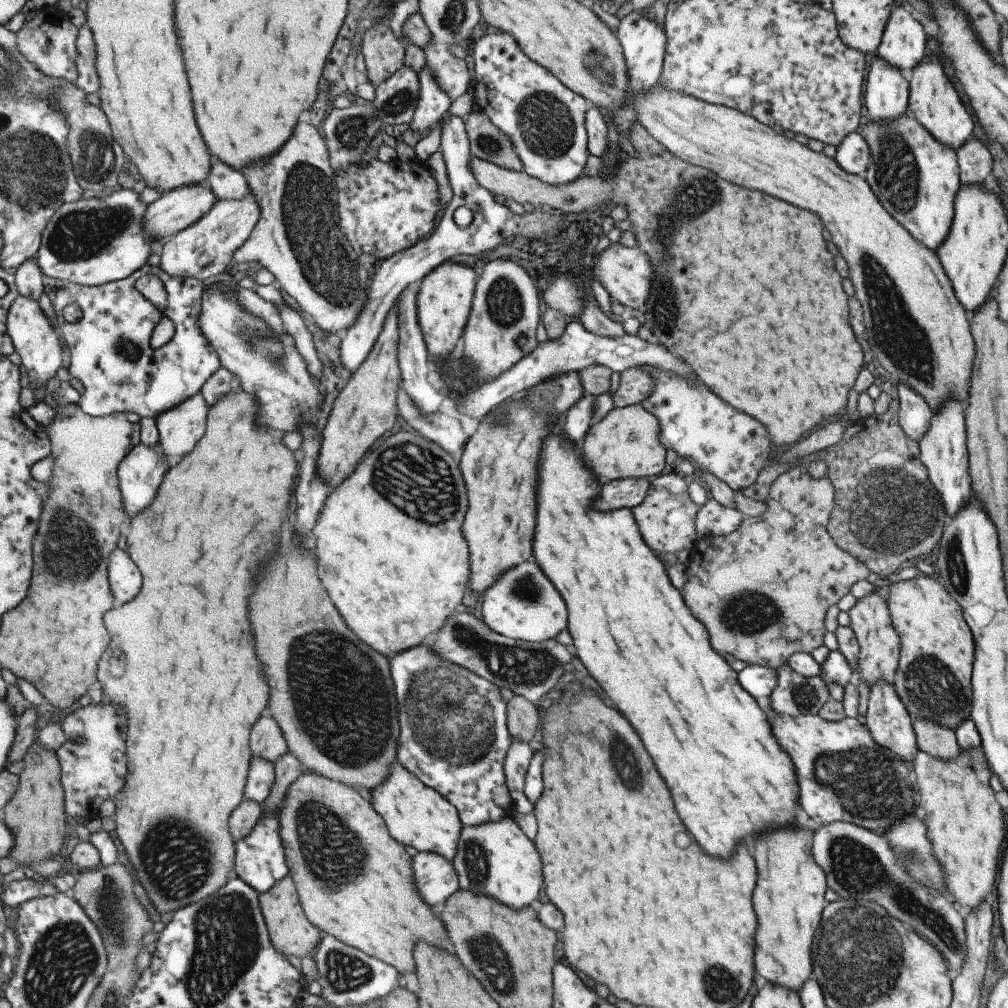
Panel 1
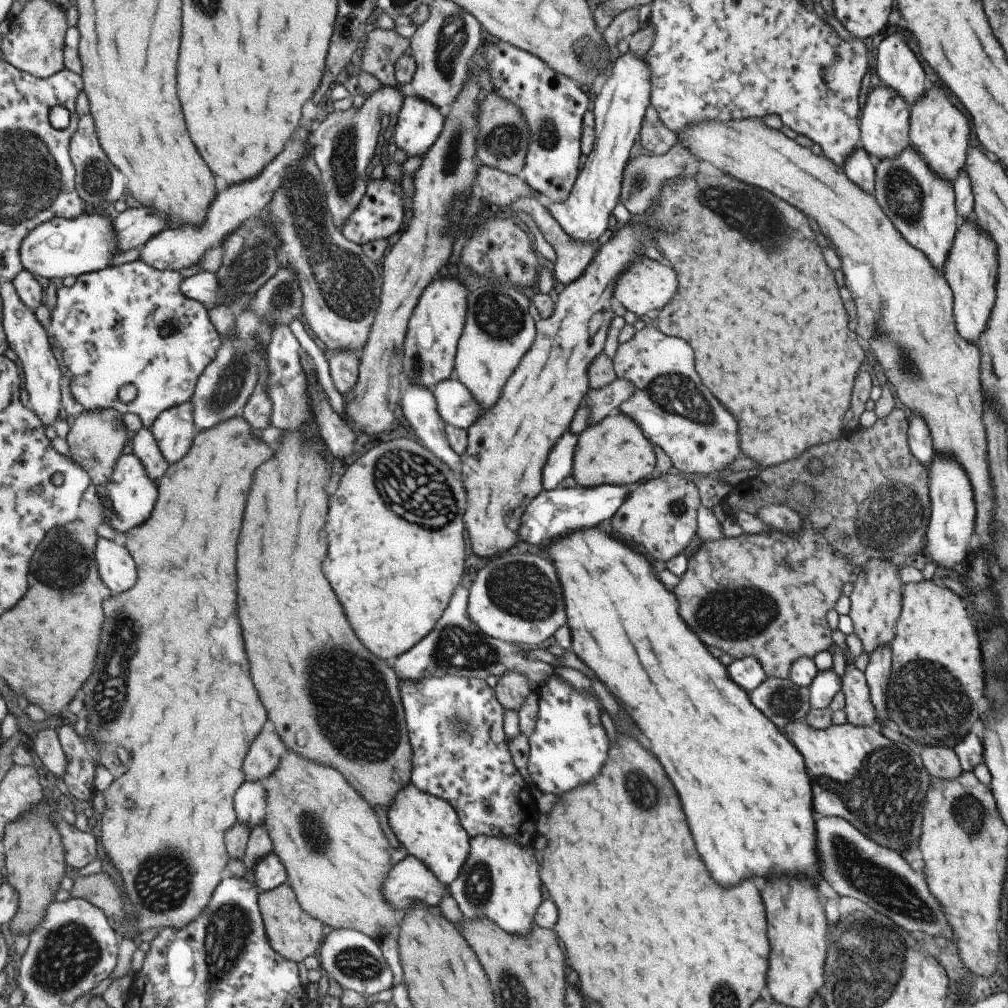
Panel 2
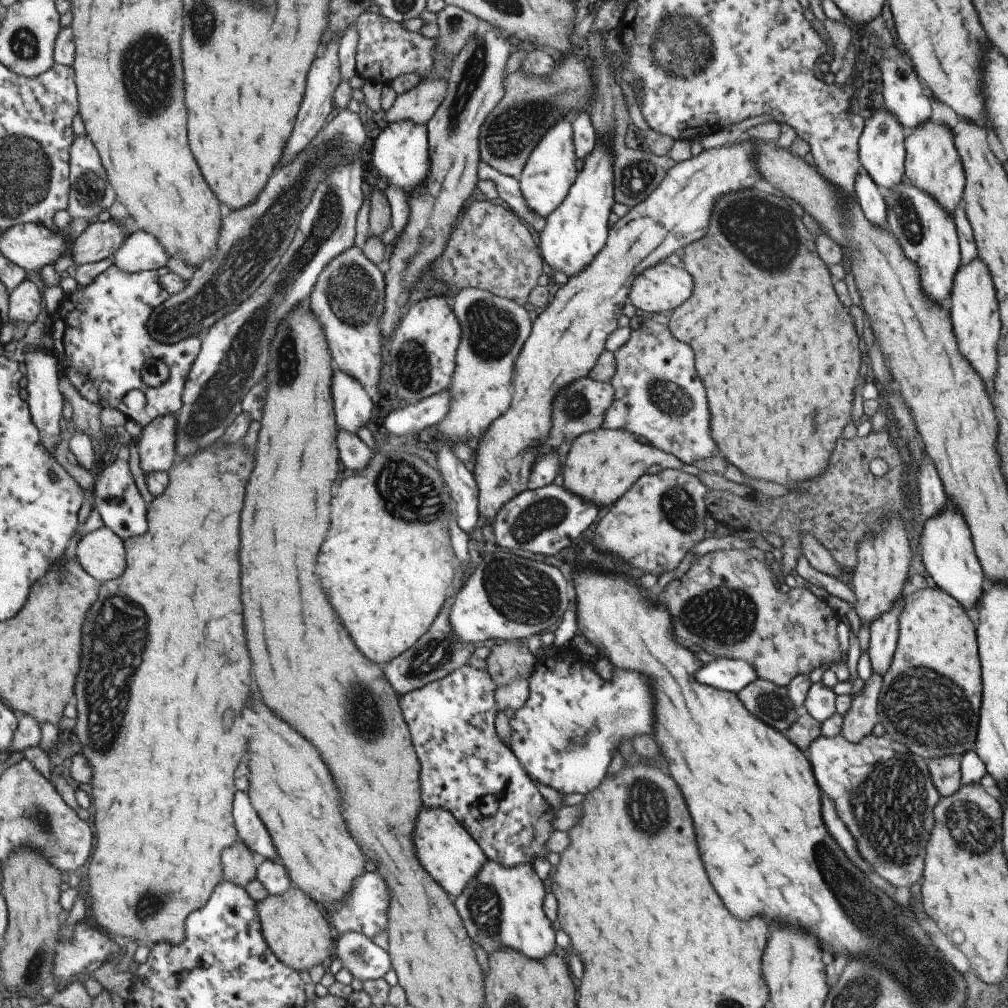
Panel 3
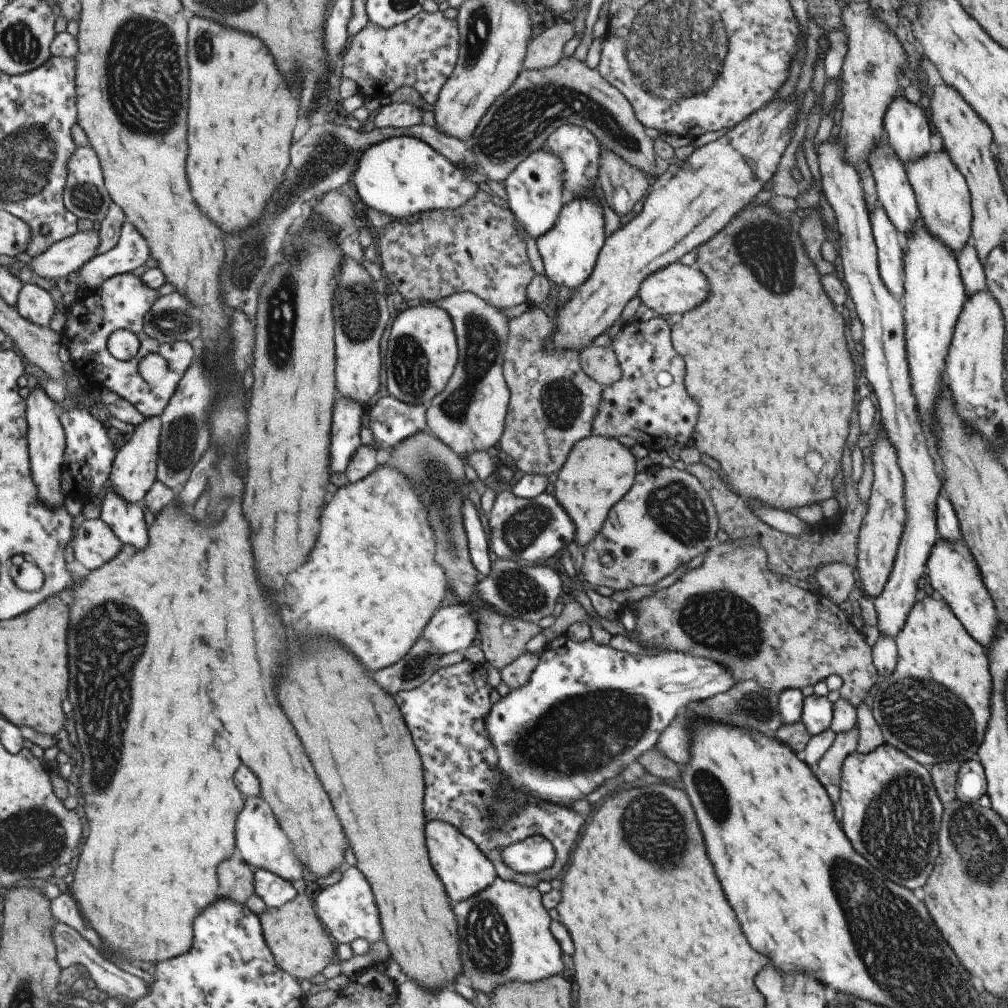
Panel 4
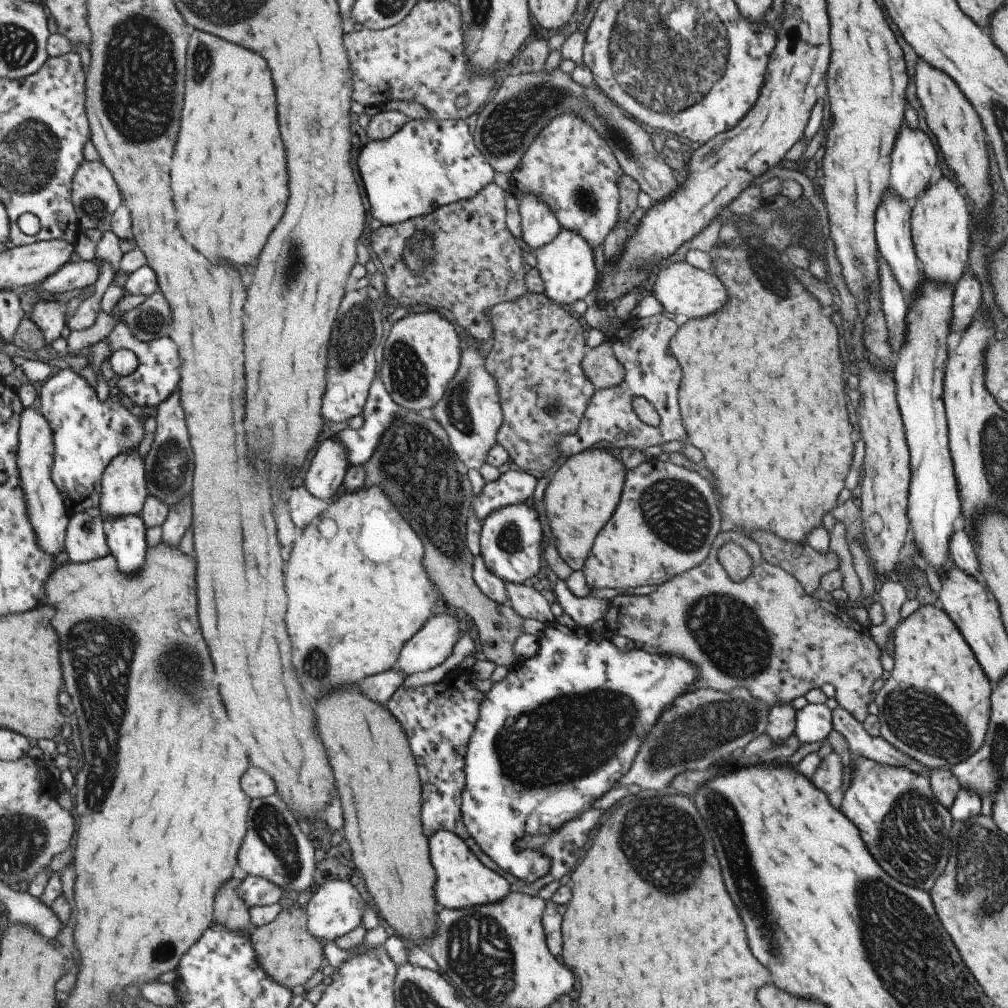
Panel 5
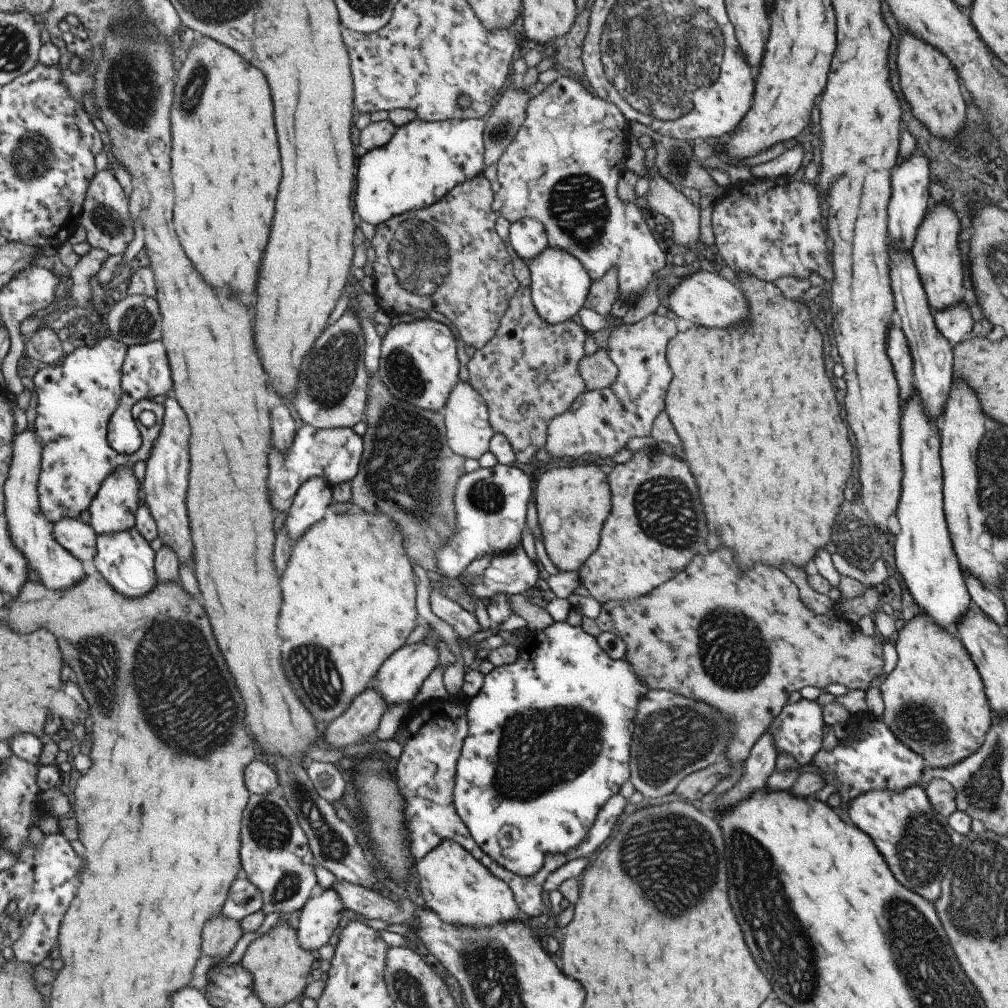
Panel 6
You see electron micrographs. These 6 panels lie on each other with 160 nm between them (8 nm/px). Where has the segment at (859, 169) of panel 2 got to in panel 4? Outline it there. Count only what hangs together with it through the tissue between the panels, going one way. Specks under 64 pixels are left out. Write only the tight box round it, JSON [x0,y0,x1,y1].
[868,202,903,298]

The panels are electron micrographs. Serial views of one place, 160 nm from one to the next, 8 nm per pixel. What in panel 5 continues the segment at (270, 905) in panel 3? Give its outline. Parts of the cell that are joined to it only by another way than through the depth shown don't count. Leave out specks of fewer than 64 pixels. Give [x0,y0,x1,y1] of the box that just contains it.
[251,905,326,988]

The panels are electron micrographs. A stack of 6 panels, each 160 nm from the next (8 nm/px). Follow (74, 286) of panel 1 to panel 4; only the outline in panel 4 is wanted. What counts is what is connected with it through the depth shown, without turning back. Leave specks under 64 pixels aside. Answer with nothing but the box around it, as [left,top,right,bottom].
[62,273,199,418]

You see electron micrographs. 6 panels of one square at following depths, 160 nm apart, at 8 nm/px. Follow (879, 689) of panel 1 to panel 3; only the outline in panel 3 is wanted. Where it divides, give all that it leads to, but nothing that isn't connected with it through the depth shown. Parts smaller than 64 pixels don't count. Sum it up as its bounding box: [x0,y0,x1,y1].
[867,594,904,674]

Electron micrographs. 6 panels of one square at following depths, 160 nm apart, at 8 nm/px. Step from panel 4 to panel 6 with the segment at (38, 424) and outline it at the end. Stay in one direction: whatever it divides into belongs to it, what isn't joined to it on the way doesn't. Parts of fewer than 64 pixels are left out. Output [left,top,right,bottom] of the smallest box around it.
[6,427,89,590]

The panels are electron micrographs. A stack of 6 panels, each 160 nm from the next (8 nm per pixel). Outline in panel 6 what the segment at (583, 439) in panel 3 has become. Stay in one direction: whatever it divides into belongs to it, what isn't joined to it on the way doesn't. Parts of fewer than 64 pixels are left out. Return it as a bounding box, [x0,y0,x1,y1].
[534,461,610,572]

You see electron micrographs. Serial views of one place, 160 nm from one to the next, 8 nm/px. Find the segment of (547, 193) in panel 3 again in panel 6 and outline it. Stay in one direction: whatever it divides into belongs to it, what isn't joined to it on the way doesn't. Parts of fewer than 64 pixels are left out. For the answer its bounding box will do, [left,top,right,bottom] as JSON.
[510,218,550,262]

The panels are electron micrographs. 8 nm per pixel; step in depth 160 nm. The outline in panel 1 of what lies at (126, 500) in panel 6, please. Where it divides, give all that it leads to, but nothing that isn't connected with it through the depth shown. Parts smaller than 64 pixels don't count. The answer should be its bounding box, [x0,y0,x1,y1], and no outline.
[156,392,210,458]

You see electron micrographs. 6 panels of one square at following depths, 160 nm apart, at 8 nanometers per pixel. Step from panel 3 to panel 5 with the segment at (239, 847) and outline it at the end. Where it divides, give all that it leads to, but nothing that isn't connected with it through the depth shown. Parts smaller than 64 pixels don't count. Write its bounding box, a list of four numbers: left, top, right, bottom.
[215,879,252,931]

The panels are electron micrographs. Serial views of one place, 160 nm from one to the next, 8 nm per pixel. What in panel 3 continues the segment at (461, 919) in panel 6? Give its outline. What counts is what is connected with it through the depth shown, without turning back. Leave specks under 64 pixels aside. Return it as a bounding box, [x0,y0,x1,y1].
[415,806,488,896]

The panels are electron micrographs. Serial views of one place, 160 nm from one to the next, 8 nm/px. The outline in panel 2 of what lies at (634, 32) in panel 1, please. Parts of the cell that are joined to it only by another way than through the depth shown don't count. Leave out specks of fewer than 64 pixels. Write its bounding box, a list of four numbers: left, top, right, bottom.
[546,51,650,243]

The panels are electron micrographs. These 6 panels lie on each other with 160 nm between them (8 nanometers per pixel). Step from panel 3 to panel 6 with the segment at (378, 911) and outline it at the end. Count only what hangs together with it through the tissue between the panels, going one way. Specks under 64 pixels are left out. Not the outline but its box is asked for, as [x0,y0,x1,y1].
[298,886,349,952]

